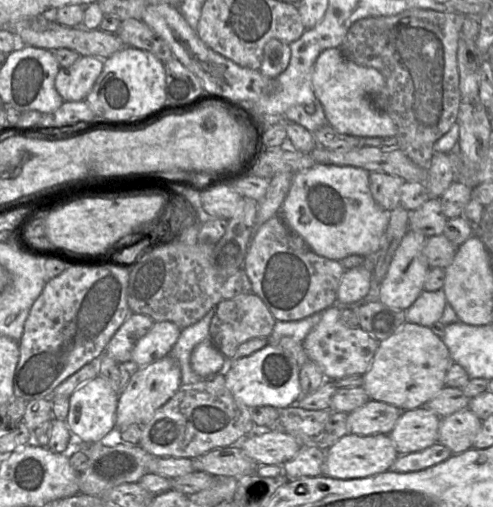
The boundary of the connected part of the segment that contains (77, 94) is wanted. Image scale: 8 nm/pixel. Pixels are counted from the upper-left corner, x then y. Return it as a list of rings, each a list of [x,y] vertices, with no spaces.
[[[93,56],[80,58],[67,68],[60,68],[55,88],[65,102],[85,100],[102,72],[104,61]]]

